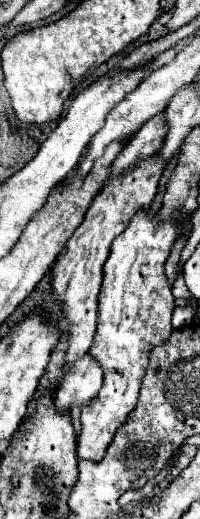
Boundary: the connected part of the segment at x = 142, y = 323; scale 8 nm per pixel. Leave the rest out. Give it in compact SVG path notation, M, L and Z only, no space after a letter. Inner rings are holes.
M143 208L137 212L137 216L133 216L127 230L121 236L117 236L111 244L111 254L103 266L97 334L93 346L89 348L89 354L97 360L97 364L103 370L103 388L95 396L93 404L89 404L89 408L81 408L81 434L77 438L77 456L83 460L101 460L105 456L107 446L111 444L115 432L125 424L125 420L129 418L129 414L137 404L139 386L145 376L145 364L151 348L165 342L173 332L171 314L175 308L175 298L167 282L165 262L179 234L181 234L181 218L177 214L173 214L171 220L161 220L157 212L153 212L151 208Z

